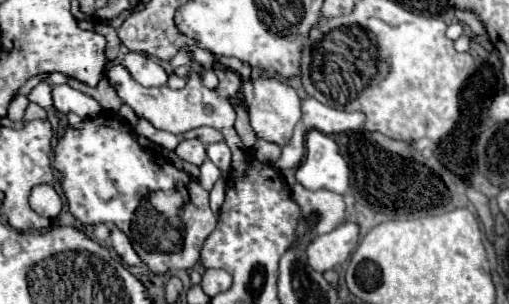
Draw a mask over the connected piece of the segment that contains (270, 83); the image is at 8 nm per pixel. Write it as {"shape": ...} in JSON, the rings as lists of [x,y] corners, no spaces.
{"shape":[[[259,77],[243,83],[245,93],[245,107],[249,109],[251,127],[255,135],[267,143],[273,143],[277,147],[285,147],[291,143],[293,129],[301,119],[301,101],[295,93],[295,89],[275,77]]]}

